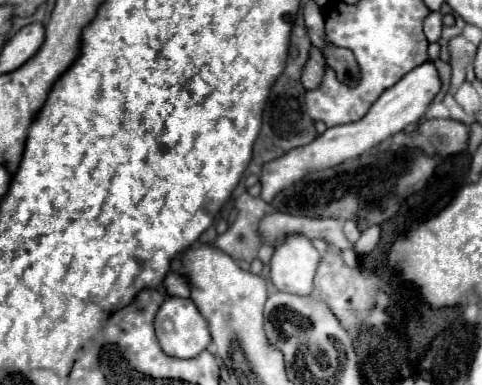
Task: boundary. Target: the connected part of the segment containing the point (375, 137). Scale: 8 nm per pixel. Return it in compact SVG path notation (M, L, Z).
M433 61L421 63L419 67L415 67L413 71L409 71L401 81L397 81L393 87L389 87L371 105L369 113L361 121L339 125L339 127L331 127L321 137L317 137L315 141L311 141L309 145L293 149L293 151L289 151L283 157L265 163L263 175L261 175L261 185L263 185L261 199L267 201L267 203L273 201L273 197L277 193L281 193L285 187L291 187L293 183L301 181L307 169L333 167L333 165L337 165L337 163L341 163L345 159L355 159L355 157L363 155L365 151L377 147L379 143L383 143L391 135L403 131L405 127L419 123L419 119L425 115L429 103L439 93L439 89L441 89L441 79L439 79L439 71L437 71L435 63Z

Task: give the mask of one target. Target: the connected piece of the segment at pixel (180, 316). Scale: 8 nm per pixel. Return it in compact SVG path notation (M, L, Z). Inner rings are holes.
M167 297L163 301L155 319L155 335L165 355L177 357L177 359L197 357L211 343L211 333L209 333L205 317L199 313L199 309L195 307L191 299L181 299L181 297Z

